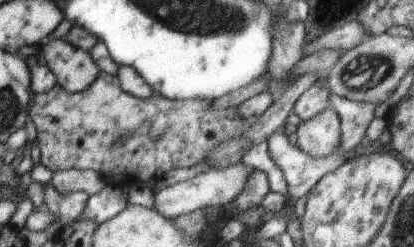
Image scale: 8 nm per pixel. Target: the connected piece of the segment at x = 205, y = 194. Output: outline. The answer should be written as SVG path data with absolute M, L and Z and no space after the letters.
M234 165L225 169L210 169L209 172L197 174L192 180L179 182L177 184L167 184L159 181L152 190L155 197L153 210L163 217L175 219L180 215L185 215L206 207L226 208L233 200L237 199L244 190L248 175L253 168L241 168Z

